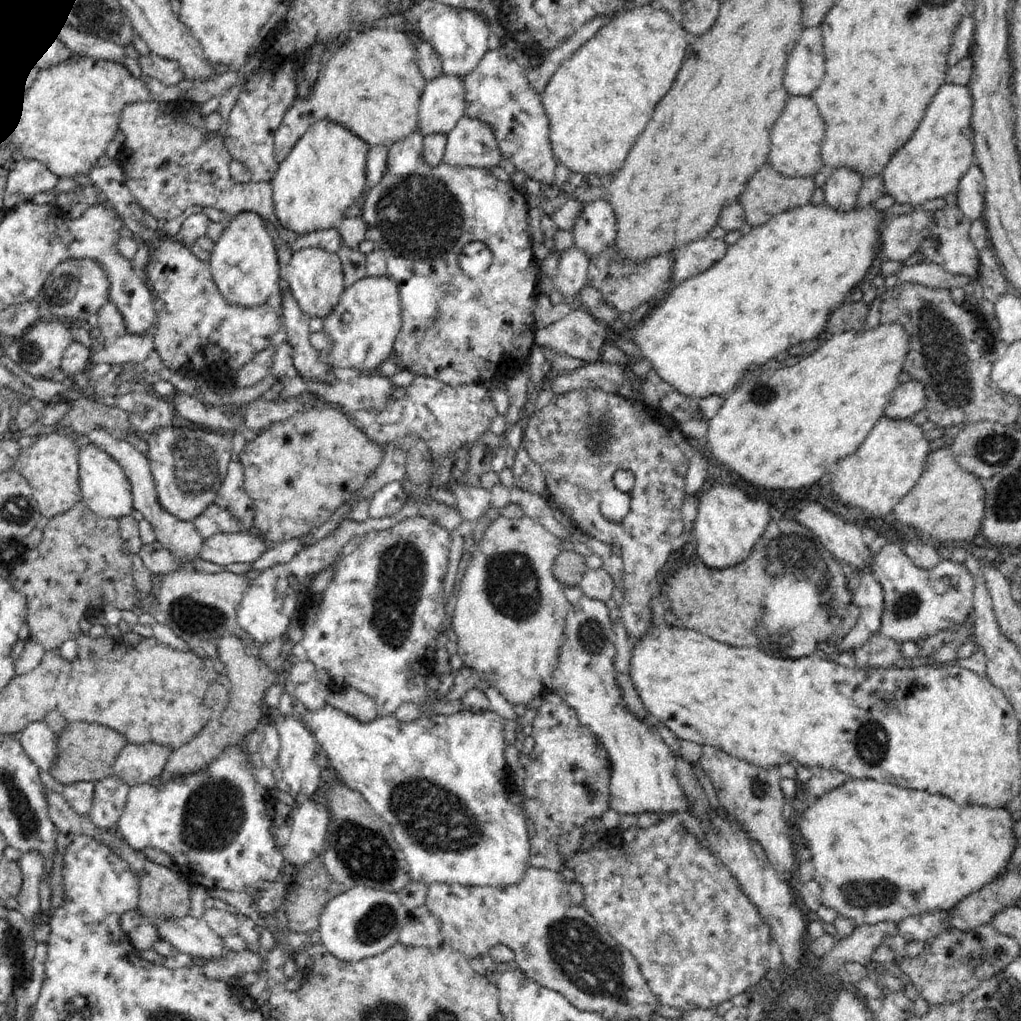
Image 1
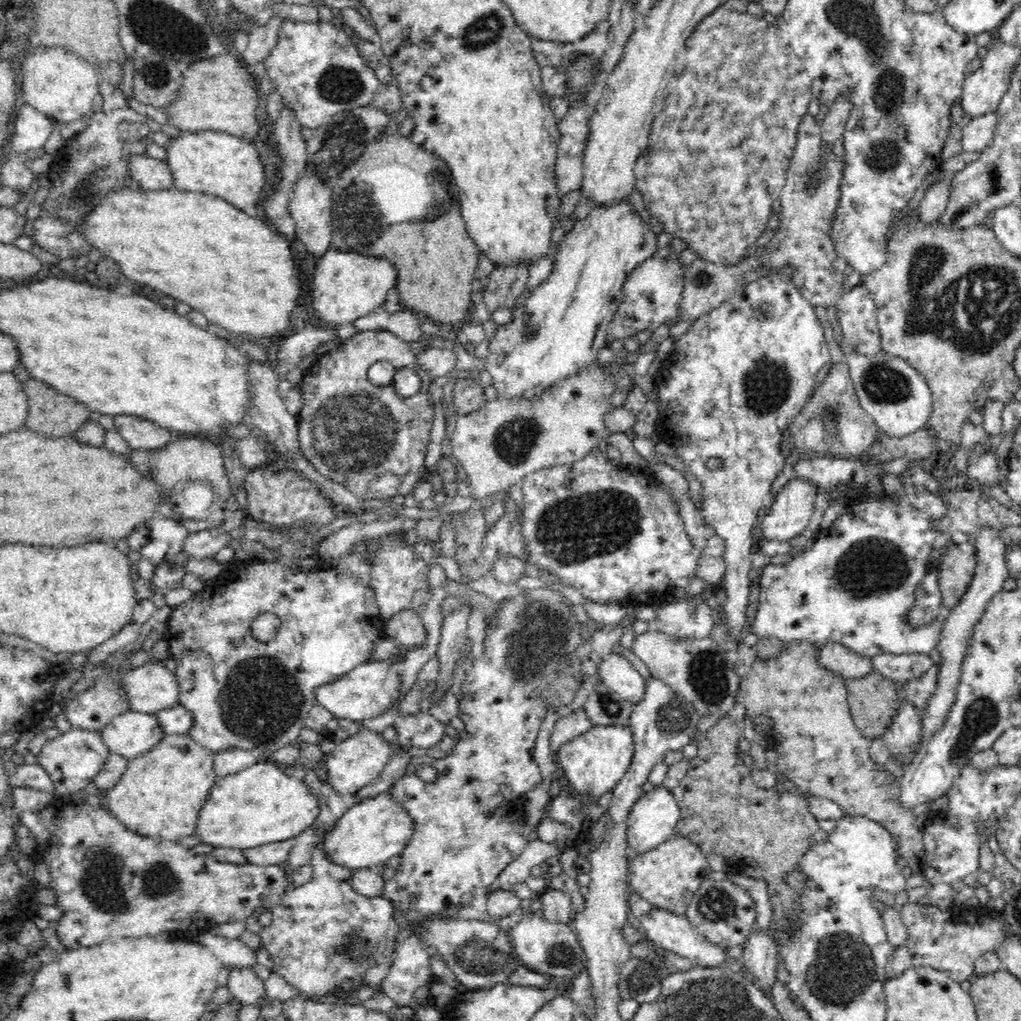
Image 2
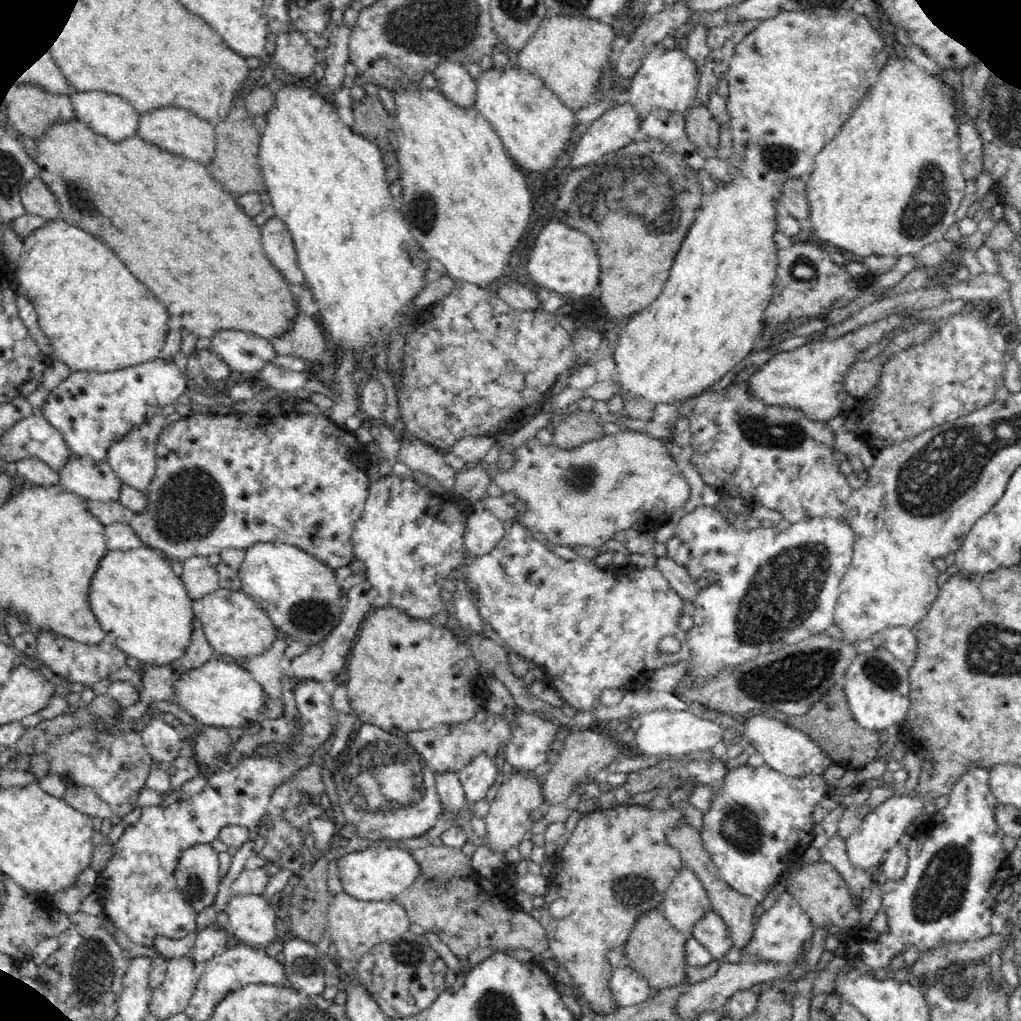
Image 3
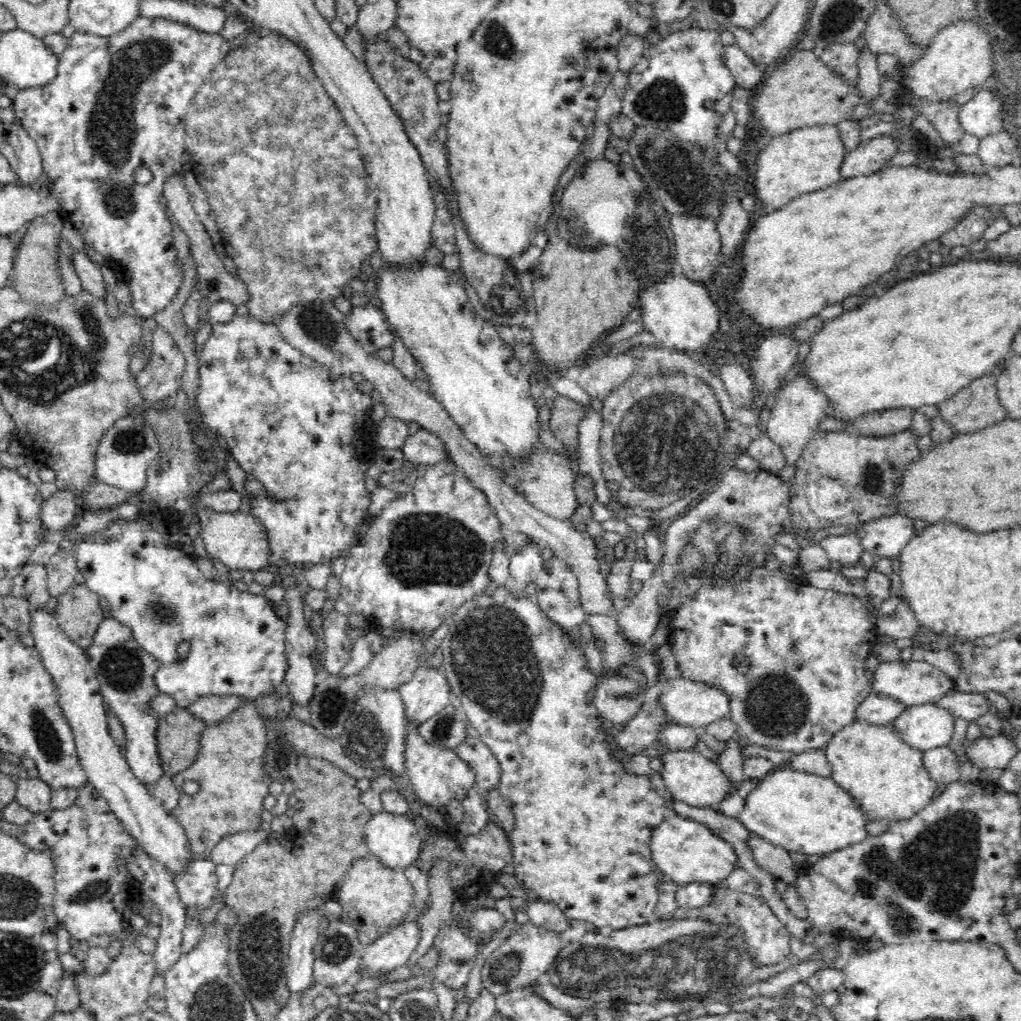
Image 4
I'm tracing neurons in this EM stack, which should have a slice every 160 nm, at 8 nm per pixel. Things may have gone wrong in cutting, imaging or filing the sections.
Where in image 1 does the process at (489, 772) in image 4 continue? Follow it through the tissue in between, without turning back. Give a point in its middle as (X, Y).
(231, 497)

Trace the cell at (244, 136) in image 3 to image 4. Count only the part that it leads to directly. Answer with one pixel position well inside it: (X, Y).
(975, 407)

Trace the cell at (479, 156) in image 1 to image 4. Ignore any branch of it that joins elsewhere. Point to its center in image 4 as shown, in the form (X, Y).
(913, 683)

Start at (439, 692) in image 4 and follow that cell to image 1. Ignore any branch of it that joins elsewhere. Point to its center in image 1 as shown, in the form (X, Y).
(224, 549)

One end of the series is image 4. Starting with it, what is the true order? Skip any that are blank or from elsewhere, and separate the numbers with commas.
4, 2, 1, 3

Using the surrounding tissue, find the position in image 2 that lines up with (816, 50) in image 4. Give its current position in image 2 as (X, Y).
(174, 49)

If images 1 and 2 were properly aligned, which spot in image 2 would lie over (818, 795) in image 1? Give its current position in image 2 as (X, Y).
(554, 61)

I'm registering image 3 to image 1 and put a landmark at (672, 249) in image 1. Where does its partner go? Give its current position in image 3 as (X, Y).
(260, 263)

